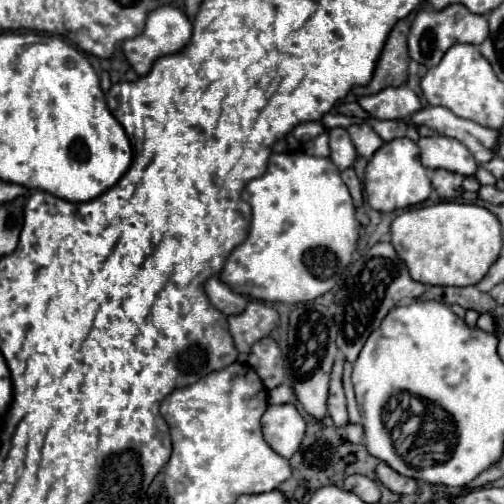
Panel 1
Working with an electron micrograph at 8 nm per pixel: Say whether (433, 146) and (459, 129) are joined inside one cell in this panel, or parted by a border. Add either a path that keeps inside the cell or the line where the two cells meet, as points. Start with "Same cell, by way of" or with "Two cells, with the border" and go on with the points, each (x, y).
Two cells, with the border (435, 134), (455, 138), (455, 140), (462, 142), (481, 166)

